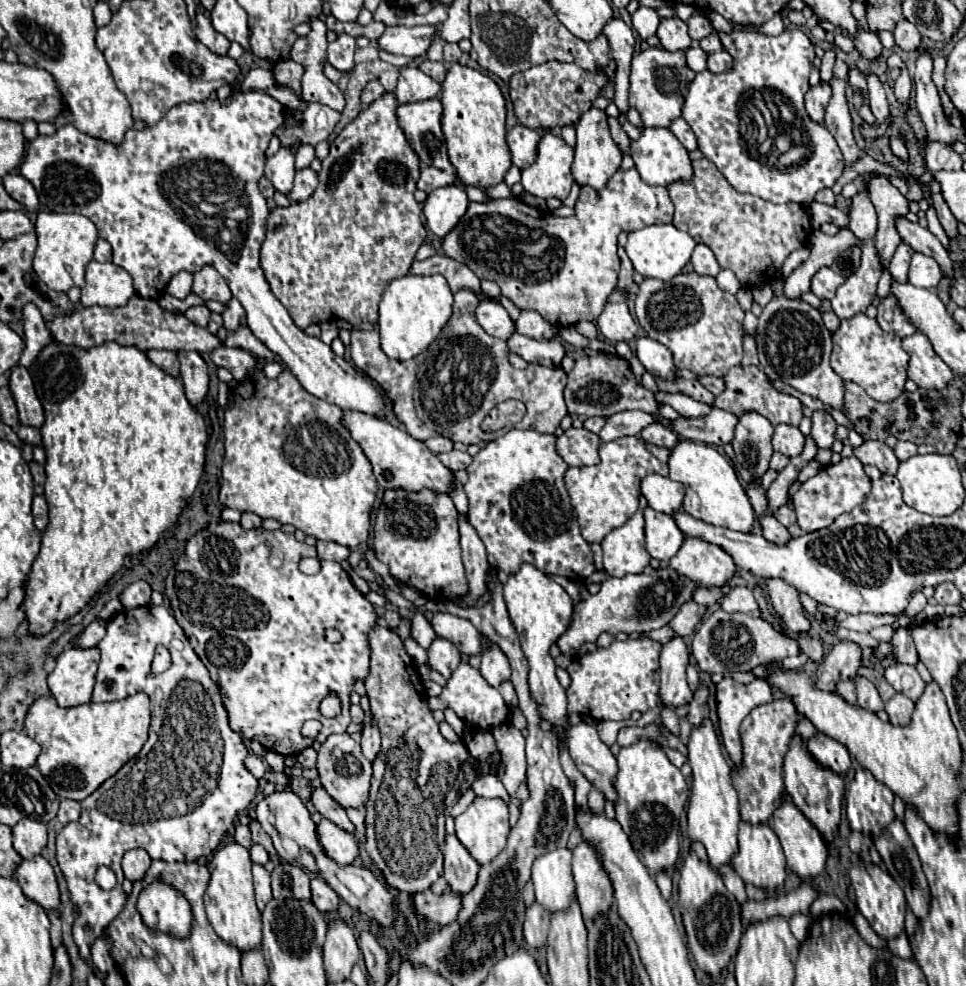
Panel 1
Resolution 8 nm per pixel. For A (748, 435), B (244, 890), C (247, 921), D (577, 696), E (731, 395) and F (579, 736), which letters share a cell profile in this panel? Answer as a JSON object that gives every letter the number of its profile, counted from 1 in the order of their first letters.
{"A":1,"B":2,"C":2,"D":3,"E":4,"F":5}

